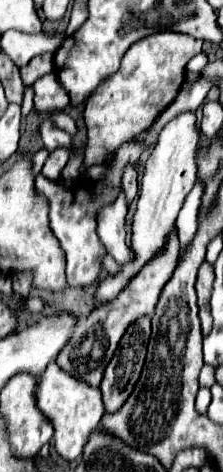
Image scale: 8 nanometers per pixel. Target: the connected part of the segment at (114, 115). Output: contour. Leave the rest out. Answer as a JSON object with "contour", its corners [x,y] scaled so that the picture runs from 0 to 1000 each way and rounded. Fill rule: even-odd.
{"contour":[[[713,68],[605,89],[561,110],[543,144],[507,161],[471,165],[381,220],[372,250],[399,280],[372,339],[381,356],[462,347],[480,331],[516,326],[543,305],[596,297],[704,254],[713,237],[731,237],[731,229],[749,229],[803,199],[803,186],[830,169],[830,140],[901,110],[901,97],[910,85],[865,76],[803,68]]]}

